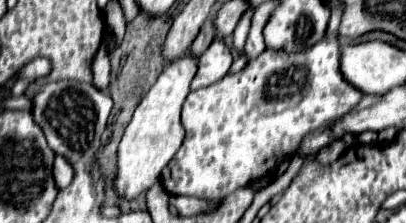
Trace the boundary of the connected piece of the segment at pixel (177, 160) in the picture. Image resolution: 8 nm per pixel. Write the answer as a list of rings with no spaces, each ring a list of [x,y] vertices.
[[[328,35],[318,41],[318,45],[300,53],[266,49],[256,59],[248,61],[240,73],[228,73],[214,85],[192,91],[182,109],[186,139],[168,163],[170,177],[174,181],[172,193],[198,199],[224,199],[238,187],[264,177],[274,177],[278,157],[288,157],[302,143],[304,135],[336,121],[336,117],[346,115],[354,105],[358,105],[362,93],[358,93],[358,89],[350,89],[338,73],[338,47],[336,35]]]

